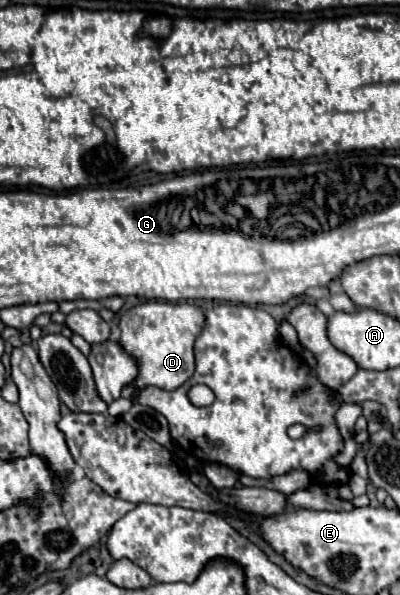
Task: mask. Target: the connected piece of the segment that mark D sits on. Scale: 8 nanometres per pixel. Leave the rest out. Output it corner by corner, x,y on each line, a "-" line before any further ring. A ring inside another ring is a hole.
143,302
133,308
129,308
121,320
121,338
119,344
121,348
135,356
137,360
137,378
125,386
121,392
123,398
131,398
135,388
145,388
145,386
157,386
163,390
175,390
181,384
185,384
195,370
193,362
193,342
197,334
201,332
201,326
205,322
205,316
201,308
191,306
191,304
169,304
169,302
-
137,314
141,318
141,326
137,330
131,330
127,326
127,316

